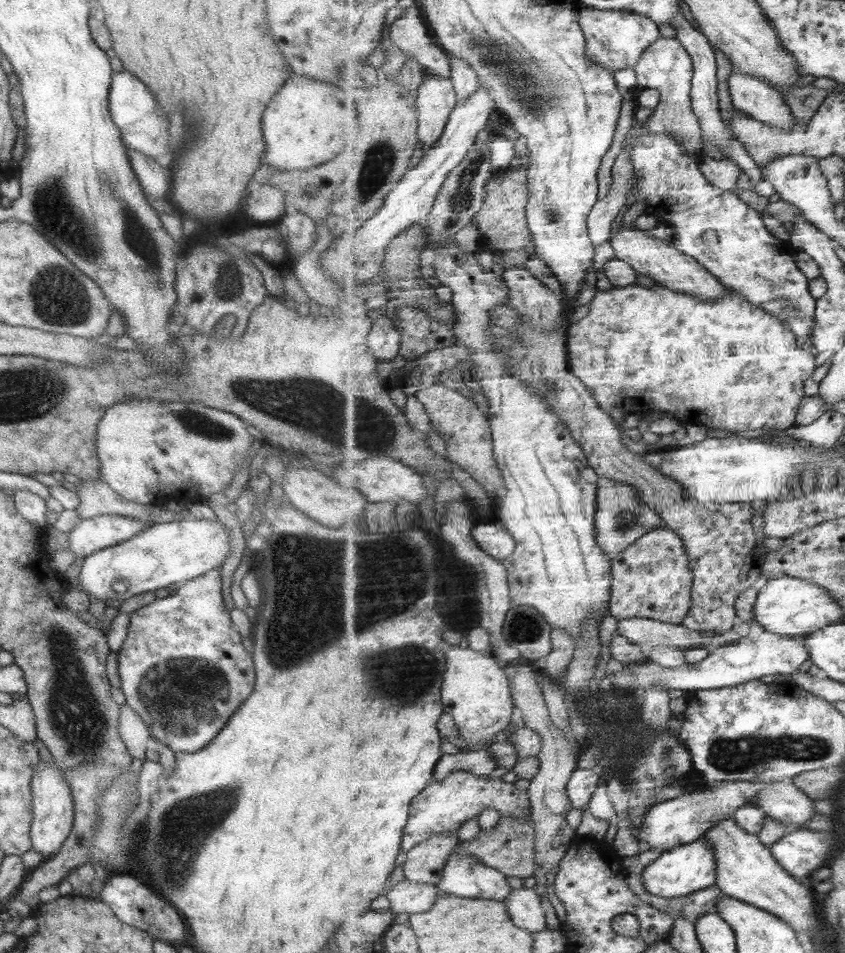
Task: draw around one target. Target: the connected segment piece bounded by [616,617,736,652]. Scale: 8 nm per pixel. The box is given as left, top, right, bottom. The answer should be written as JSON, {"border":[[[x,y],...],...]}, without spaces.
{"border":[[[639,617],[617,620],[616,631],[633,644],[642,646],[644,650],[663,645],[673,646],[682,651],[689,647],[707,647],[712,652],[736,639],[732,633],[708,636],[703,632],[691,630],[684,624],[674,625]]]}

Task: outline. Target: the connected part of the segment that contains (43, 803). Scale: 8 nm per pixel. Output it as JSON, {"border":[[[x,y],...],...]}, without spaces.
{"border":[[[53,760],[48,763],[37,763],[37,768],[33,771],[30,780],[32,794],[32,820],[30,826],[31,849],[39,852],[42,858],[53,856],[72,828],[74,810],[72,807],[72,796],[68,784],[63,775],[54,766]]]}

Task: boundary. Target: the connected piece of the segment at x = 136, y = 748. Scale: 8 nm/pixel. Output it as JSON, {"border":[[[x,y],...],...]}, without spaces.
{"border":[[[127,704],[120,706],[117,728],[131,759],[145,761],[145,751],[150,747],[150,732],[143,720]]]}

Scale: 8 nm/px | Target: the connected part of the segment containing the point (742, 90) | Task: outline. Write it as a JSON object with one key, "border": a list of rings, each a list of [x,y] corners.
{"border":[[[732,70],[728,85],[736,110],[784,129],[797,123],[783,95],[765,79]]]}

